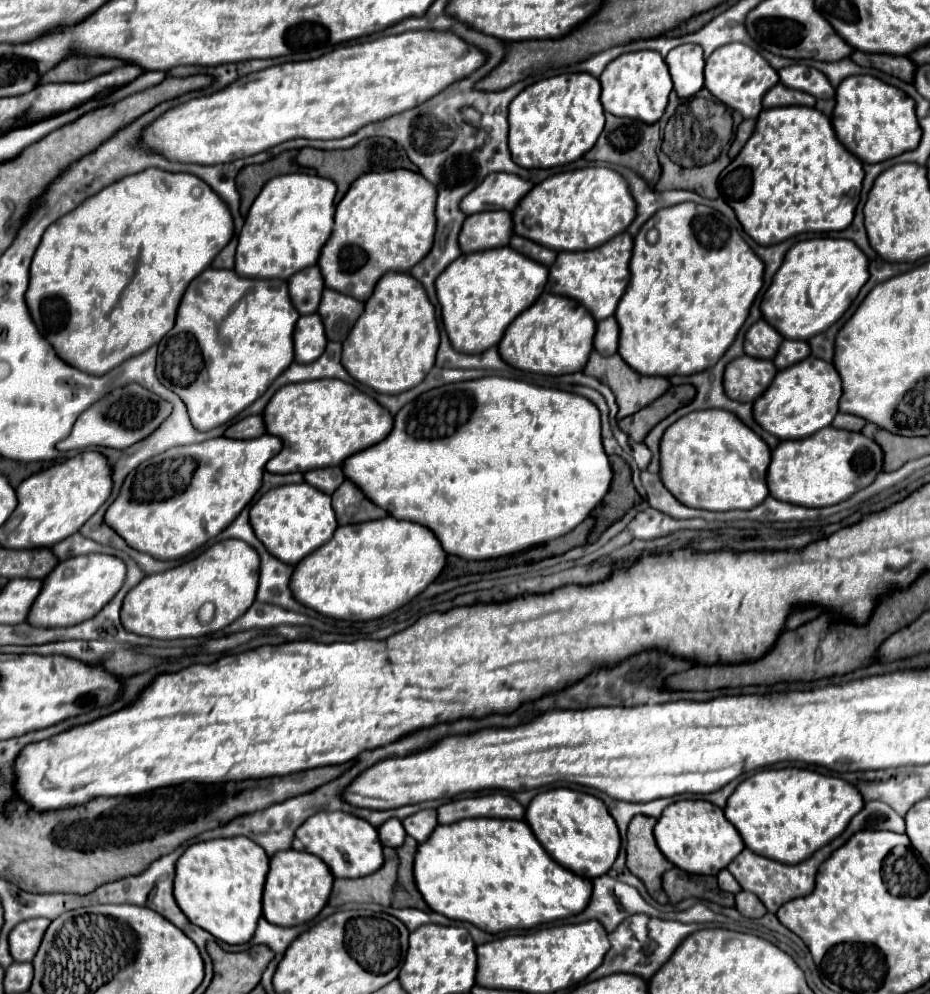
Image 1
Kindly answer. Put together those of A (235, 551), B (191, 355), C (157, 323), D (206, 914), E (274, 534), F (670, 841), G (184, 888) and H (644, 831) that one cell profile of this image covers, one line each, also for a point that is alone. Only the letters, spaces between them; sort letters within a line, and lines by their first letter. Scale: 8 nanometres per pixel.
A
B
C
D G
E
F
H

